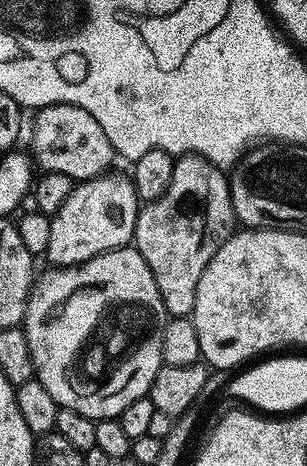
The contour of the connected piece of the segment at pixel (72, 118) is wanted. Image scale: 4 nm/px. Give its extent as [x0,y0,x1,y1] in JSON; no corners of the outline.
[33,104,115,182]

